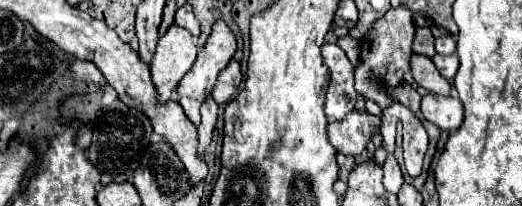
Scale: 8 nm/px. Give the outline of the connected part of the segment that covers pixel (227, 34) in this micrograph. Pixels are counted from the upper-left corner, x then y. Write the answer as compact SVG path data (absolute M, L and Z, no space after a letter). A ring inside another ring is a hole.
M215 19L213 29L211 29L211 35L209 35L207 43L203 45L203 53L197 55L193 67L189 69L189 75L185 75L185 77L181 79L181 83L179 83L179 87L177 87L179 93L181 93L181 101L179 101L179 103L181 103L181 107L185 109L185 115L191 119L193 125L199 123L199 107L201 107L201 103L205 101L205 95L211 93L211 89L213 89L213 85L215 85L215 81L217 81L217 75L219 75L219 73L227 67L227 63L231 61L235 49L237 49L237 41L235 41L233 31L227 27L227 23L225 23L223 19Z

